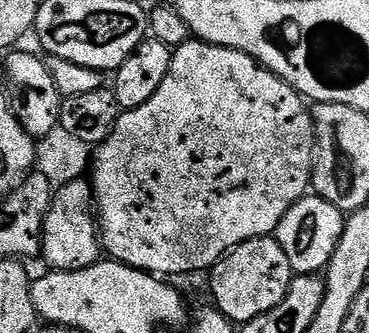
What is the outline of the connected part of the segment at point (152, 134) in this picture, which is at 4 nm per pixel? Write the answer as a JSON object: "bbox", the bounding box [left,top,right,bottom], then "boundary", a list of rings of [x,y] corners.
{"bbox":[92,39,316,279],"boundary":[[[192,39],[188,43],[184,43],[180,46],[179,49],[174,50],[174,58],[168,67],[168,79],[164,79],[164,83],[160,83],[160,91],[156,91],[156,95],[152,95],[152,99],[148,99],[148,103],[140,103],[140,107],[120,112],[109,135],[105,141],[97,146],[96,152],[93,154],[92,174],[94,173],[94,177],[92,176],[92,188],[96,202],[96,216],[100,222],[100,236],[102,238],[103,250],[105,250],[113,260],[124,263],[125,265],[131,265],[134,269],[143,269],[146,273],[161,275],[166,279],[174,279],[170,277],[178,277],[181,273],[198,273],[201,269],[203,269],[203,271],[209,271],[213,269],[214,264],[217,263],[221,257],[225,257],[227,253],[233,251],[240,243],[251,241],[257,237],[271,236],[271,234],[277,230],[280,219],[284,219],[284,215],[288,215],[288,211],[301,197],[307,196],[308,190],[312,185],[314,161],[316,158],[316,138],[314,136],[314,118],[308,105],[306,109],[305,104],[307,105],[307,102],[304,100],[302,94],[297,93],[287,81],[280,79],[272,71],[268,71],[263,65],[253,61],[251,57],[244,55],[240,51],[229,49],[228,47],[220,47],[219,45],[209,45],[207,41],[199,41],[197,39]]]}

